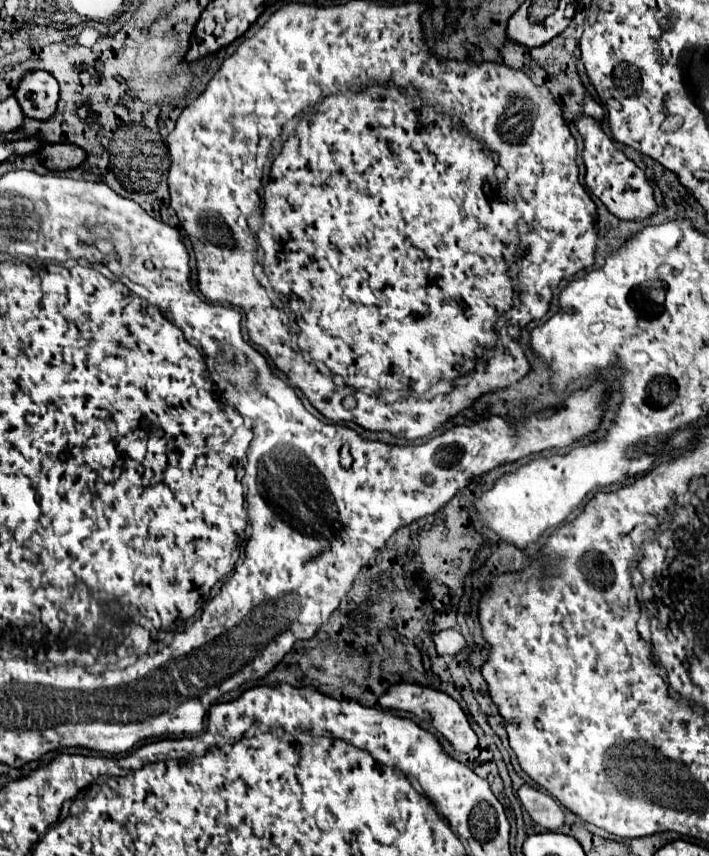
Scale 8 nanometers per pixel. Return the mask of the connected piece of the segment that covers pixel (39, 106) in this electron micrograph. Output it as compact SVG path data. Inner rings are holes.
M37 69L21 77L13 95L27 117L47 119L51 117L51 113L55 113L55 105L59 99L59 85L51 73Z

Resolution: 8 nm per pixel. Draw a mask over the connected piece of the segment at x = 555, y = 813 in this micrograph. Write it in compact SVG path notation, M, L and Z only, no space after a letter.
M523 785L519 789L519 799L537 825L545 827L547 831L559 831L563 827L565 815L561 811L559 803L551 795L543 793L531 785Z

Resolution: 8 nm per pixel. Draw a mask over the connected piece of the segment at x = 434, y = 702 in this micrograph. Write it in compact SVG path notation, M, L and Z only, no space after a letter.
M399 683L395 687L391 687L385 695L379 697L379 705L385 711L407 711L413 713L415 717L419 717L421 721L429 723L431 727L435 727L451 745L455 751L461 753L471 753L473 749L477 749L477 735L471 729L467 715L463 713L463 709L459 707L459 703L455 699L451 699L449 695L429 689L429 687L421 687L421 685L411 685L411 683Z

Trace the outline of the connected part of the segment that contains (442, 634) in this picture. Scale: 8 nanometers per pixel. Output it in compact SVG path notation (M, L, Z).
M457 629L439 631L437 635L433 635L433 641L437 645L439 655L457 655L463 649L467 649L467 641L463 639L463 635Z

